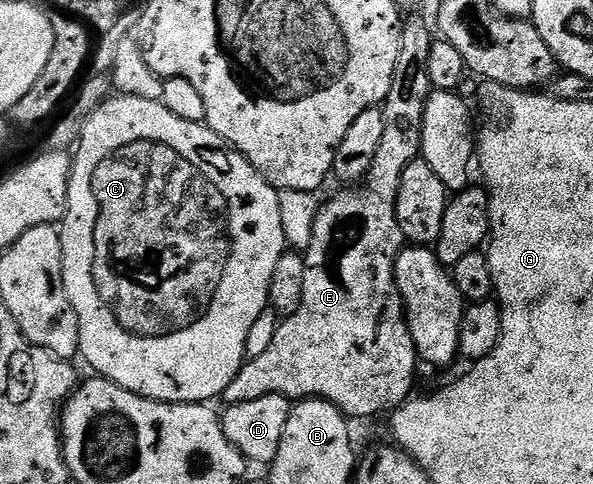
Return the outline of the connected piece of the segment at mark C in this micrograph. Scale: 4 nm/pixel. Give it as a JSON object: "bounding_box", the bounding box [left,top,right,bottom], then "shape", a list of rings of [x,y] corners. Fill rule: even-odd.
{"bounding_box":[58,94,286,404],"shape":[[[113,94],[104,100],[104,103],[95,113],[86,121],[82,129],[78,146],[74,151],[72,160],[72,176],[68,182],[68,211],[63,217],[58,227],[60,240],[62,241],[62,277],[64,278],[64,288],[70,297],[70,305],[78,317],[78,329],[80,330],[80,350],[79,354],[84,355],[84,359],[93,367],[97,376],[114,381],[122,385],[122,389],[130,389],[130,393],[141,395],[147,399],[153,399],[159,403],[203,403],[207,404],[208,399],[219,400],[224,394],[226,385],[234,381],[236,374],[240,372],[241,367],[246,362],[248,351],[248,338],[252,335],[252,330],[256,327],[256,322],[260,319],[263,311],[269,310],[268,294],[270,293],[270,276],[274,273],[274,265],[278,265],[278,257],[282,257],[286,250],[284,234],[282,233],[282,216],[278,213],[278,192],[257,173],[243,155],[239,155],[218,133],[211,131],[204,123],[195,123],[194,121],[182,121],[182,117],[174,117],[166,105],[160,101],[146,101],[142,97],[130,97],[129,95]]]}

